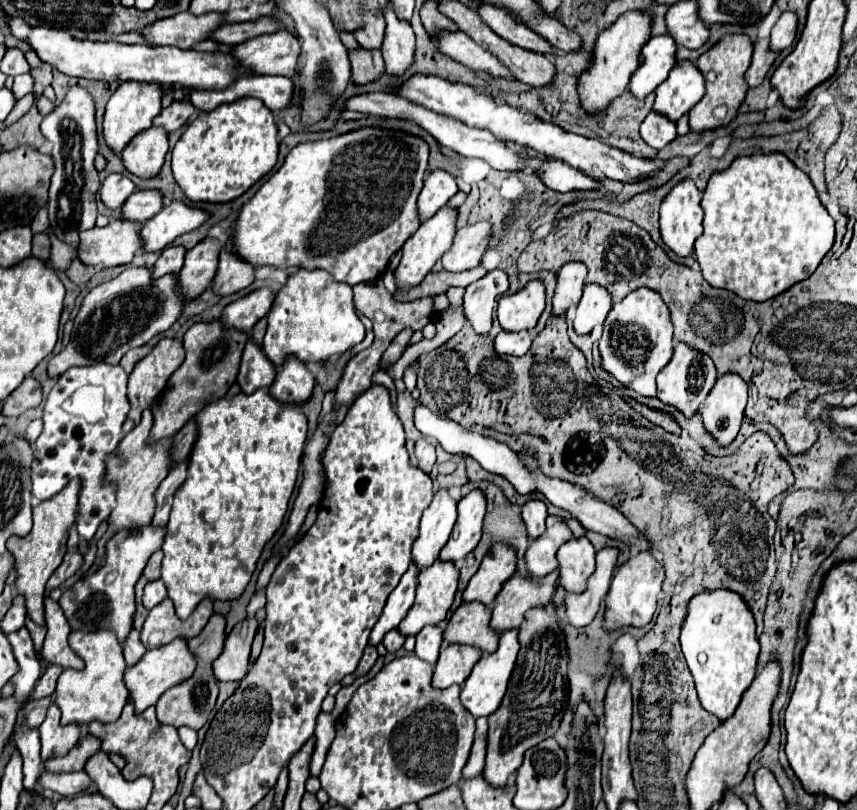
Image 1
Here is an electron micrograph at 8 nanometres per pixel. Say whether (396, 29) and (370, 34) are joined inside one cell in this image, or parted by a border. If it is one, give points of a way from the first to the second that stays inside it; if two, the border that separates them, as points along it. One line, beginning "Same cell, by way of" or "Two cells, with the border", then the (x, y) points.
Two cells, with the border (381, 49), (386, 29), (386, 23), (382, 11)

